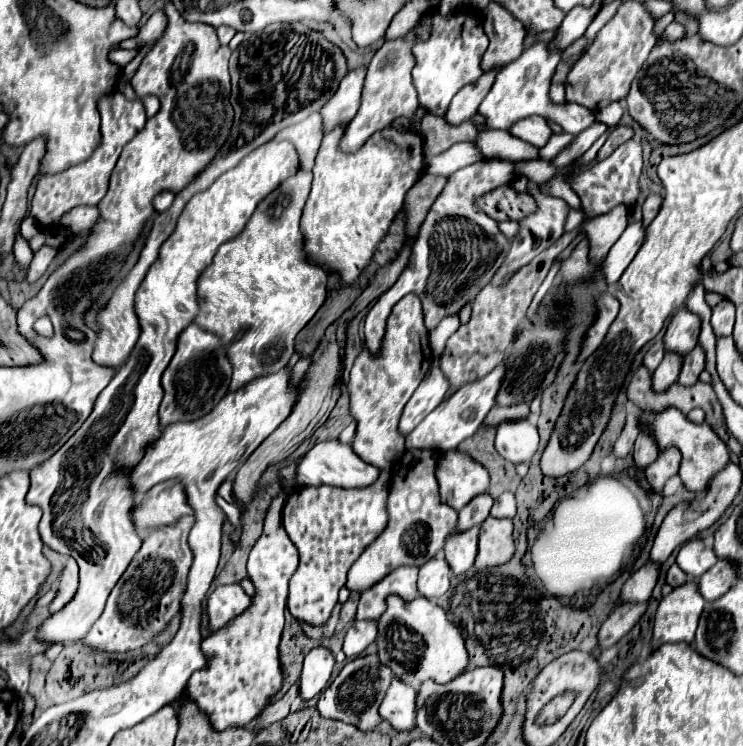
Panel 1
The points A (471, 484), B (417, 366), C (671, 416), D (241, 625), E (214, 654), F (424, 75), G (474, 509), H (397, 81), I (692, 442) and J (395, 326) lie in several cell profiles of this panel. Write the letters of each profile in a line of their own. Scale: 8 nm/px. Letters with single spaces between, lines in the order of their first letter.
A
B J
C I
D E
F
G
H

